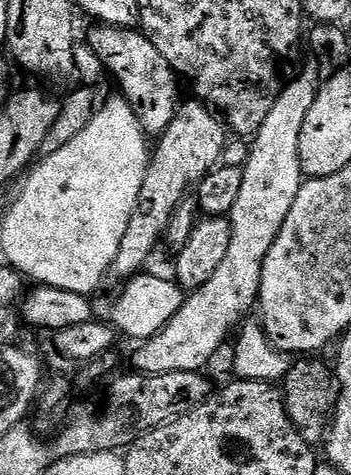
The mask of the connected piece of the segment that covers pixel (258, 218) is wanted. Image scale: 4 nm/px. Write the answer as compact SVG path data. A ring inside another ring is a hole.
M317 64L306 65L298 73L295 81L287 80L282 86L282 93L276 99L276 107L264 119L262 129L253 138L254 150L250 153L246 165L242 169L240 183L240 199L228 214L232 239L228 243L228 252L220 267L212 274L212 279L204 283L197 291L187 296L186 302L172 315L169 323L161 329L155 337L149 337L141 342L134 353L133 368L144 374L167 373L168 371L192 371L193 373L205 370L206 364L218 353L218 348L226 341L230 332L233 334L239 328L242 316L251 308L255 308L260 291L260 275L264 267L264 259L268 259L268 251L272 251L272 243L276 243L276 235L280 227L284 227L284 219L288 219L288 211L292 211L292 203L296 203L296 195L300 191L304 174L300 167L300 127L304 127L304 115L316 103L320 76L318 77Z

